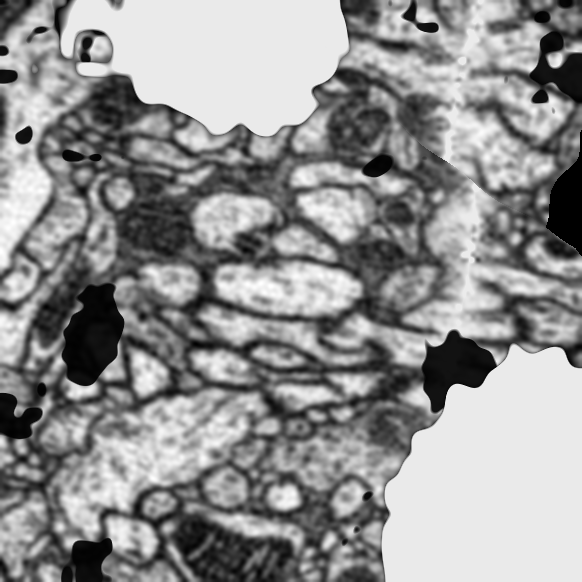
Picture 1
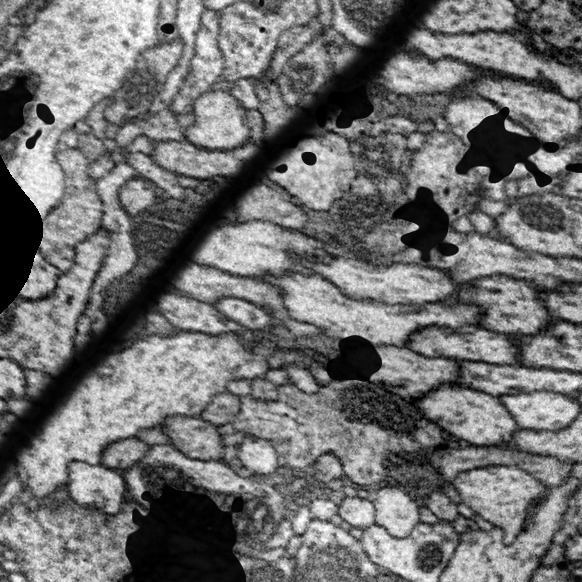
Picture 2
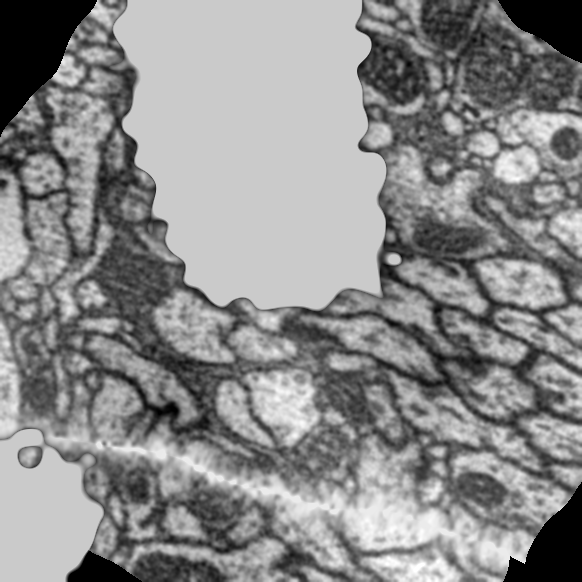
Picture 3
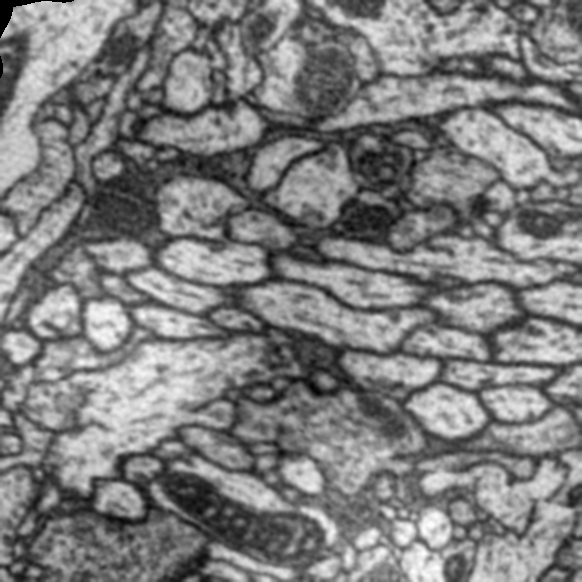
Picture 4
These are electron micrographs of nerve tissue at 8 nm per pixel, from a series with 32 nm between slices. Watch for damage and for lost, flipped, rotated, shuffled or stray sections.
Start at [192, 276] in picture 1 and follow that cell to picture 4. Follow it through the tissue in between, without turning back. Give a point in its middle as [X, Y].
[120, 256]

